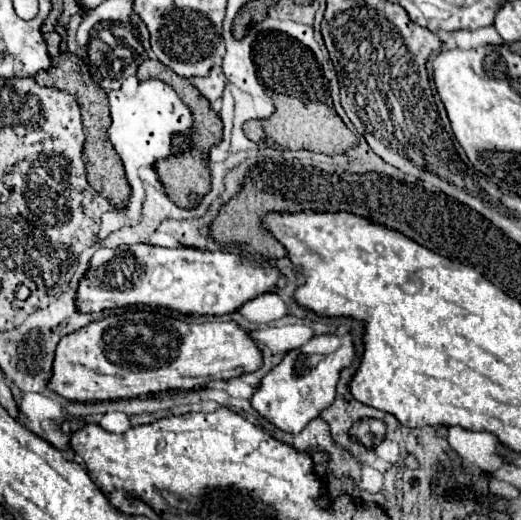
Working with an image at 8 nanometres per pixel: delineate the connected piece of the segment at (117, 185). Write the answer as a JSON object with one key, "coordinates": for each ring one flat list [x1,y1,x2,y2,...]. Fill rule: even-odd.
{"coordinates":[[61,52,57,58,51,58,51,62,53,62,53,70,41,70,41,74,35,74,35,82,39,86,55,86,55,88,65,90,71,96,75,96,75,100,81,106,81,120,83,120,83,126,85,126,85,150,83,150,83,158,85,158,87,180,89,180,91,188,97,190,99,194,103,194,113,206,123,206,127,202,127,198,129,198,131,188,129,188,129,184,125,180,121,158,117,156,115,148,111,146,111,142,107,138,107,130,111,126,107,94,91,78,91,74,87,70,87,64,77,54]]}

